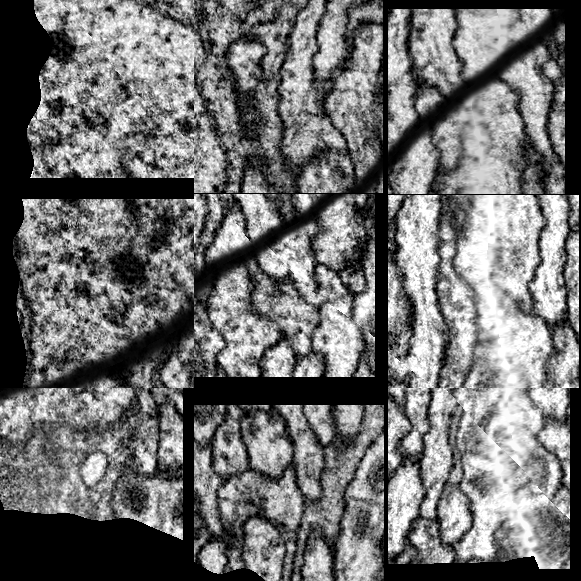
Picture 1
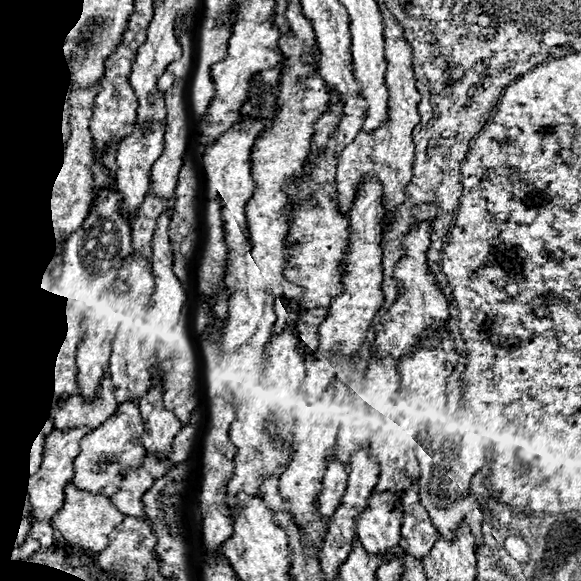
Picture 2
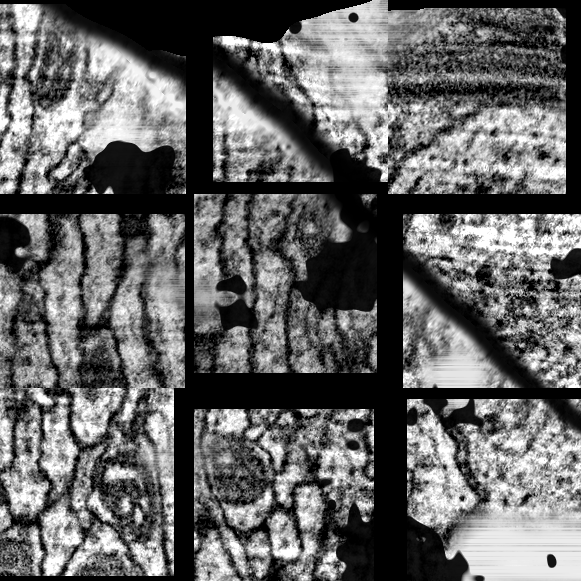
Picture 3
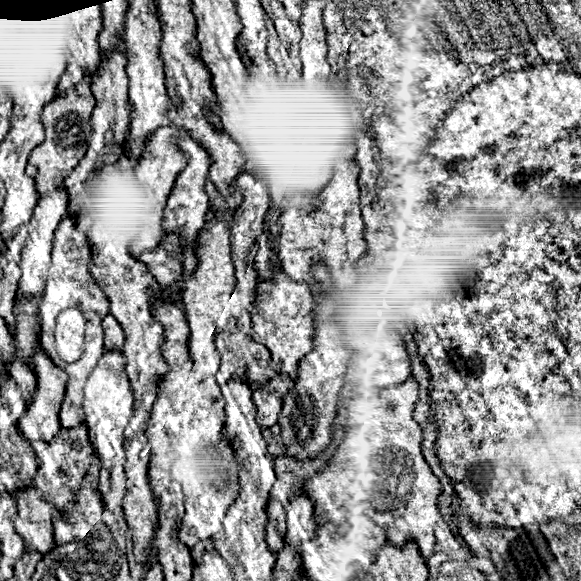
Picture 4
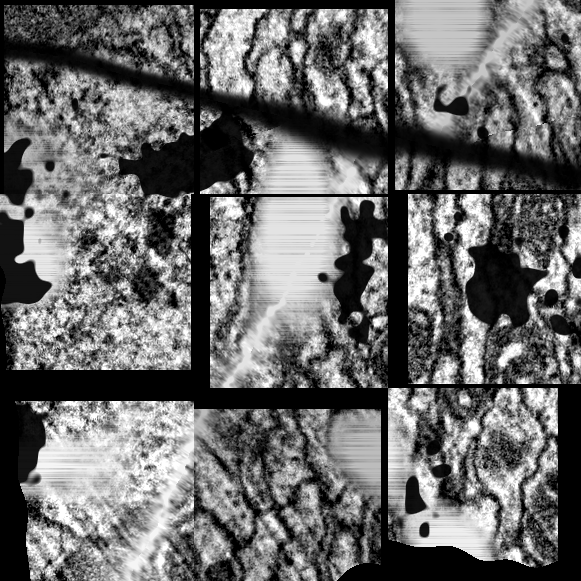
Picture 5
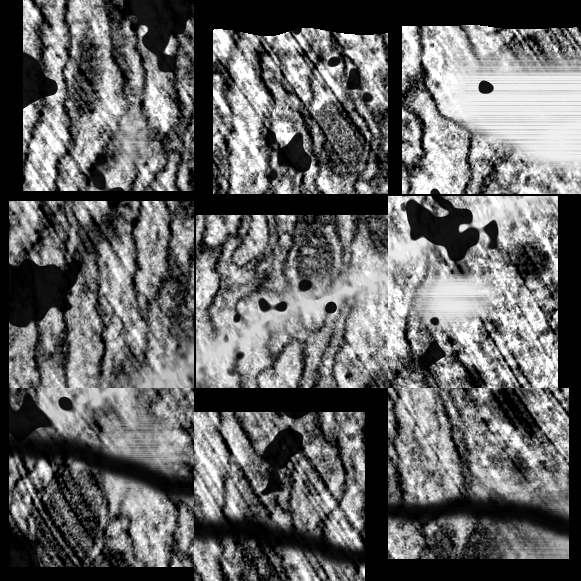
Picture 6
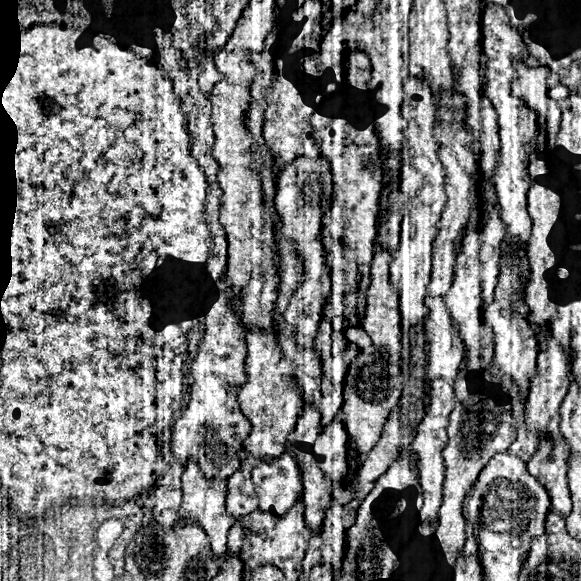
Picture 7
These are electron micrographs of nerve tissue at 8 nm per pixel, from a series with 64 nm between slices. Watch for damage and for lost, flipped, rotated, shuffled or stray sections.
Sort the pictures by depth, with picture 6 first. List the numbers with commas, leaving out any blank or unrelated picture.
6, 5, 3, 7, 1, 2, 4

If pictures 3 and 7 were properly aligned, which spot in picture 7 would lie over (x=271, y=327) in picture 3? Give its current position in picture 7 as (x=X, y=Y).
(x=350, y=274)

